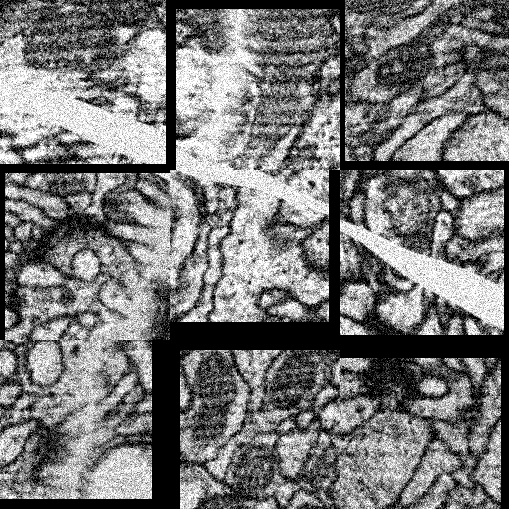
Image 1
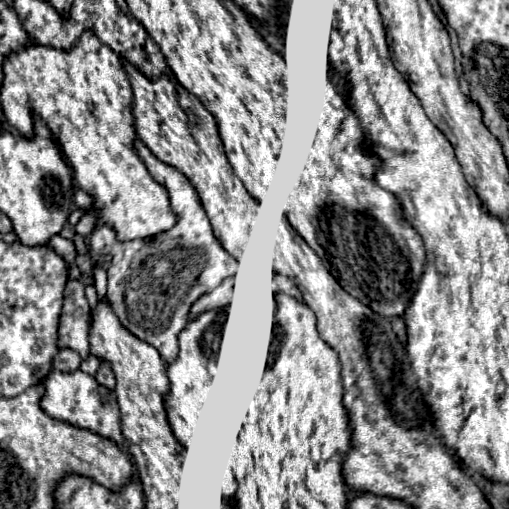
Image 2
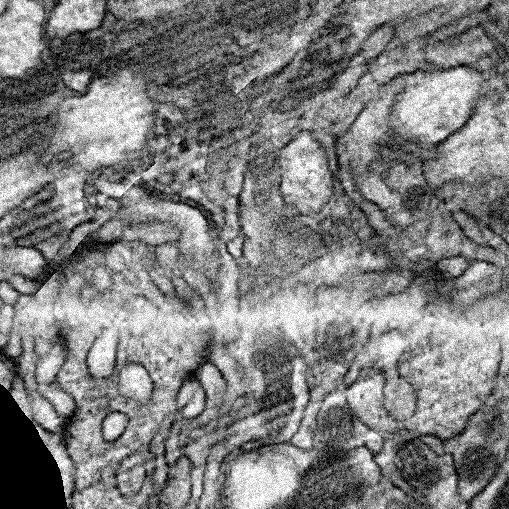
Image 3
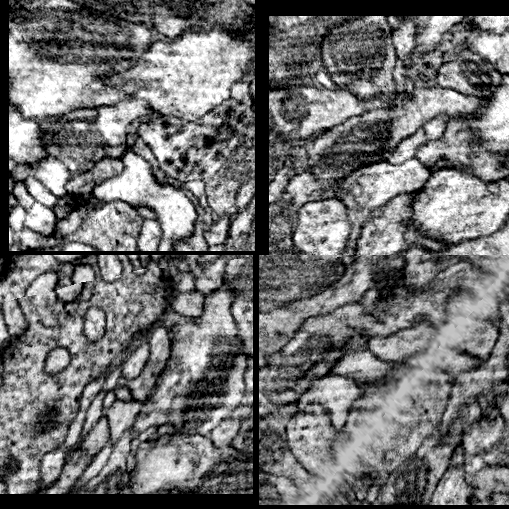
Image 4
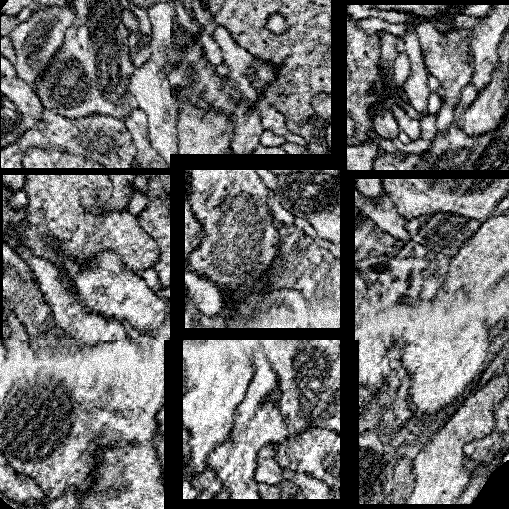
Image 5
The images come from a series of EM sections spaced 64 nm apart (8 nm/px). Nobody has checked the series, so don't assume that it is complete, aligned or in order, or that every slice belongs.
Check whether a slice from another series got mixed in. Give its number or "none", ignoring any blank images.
2

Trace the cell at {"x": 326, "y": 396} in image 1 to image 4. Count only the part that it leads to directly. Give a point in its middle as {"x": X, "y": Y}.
{"x": 362, "y": 368}

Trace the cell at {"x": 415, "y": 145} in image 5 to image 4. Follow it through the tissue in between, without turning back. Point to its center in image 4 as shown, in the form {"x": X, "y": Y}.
{"x": 37, "y": 190}

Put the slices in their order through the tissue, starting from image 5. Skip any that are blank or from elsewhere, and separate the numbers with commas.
5, 4, 3, 1

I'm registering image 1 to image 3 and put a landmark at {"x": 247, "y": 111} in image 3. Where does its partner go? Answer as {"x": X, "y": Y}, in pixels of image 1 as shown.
{"x": 300, "y": 124}

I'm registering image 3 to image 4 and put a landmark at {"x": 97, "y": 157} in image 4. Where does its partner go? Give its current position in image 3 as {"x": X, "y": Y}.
{"x": 68, "y": 229}

